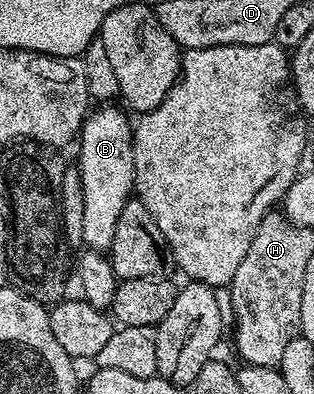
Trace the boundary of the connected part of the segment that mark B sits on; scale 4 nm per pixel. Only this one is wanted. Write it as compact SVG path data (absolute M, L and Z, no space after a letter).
M107 103L99 109L90 114L87 120L83 123L83 128L78 130L77 139L79 139L79 160L77 160L77 166L81 175L82 190L85 195L85 215L82 216L82 230L84 231L83 245L89 249L98 249L100 251L110 250L111 244L113 243L113 235L117 232L117 219L121 216L121 211L125 207L127 201L132 200L135 191L135 160L133 159L133 139L131 138L133 132L133 121L132 118L127 118L128 114L124 112L122 108L118 109L118 104Z

